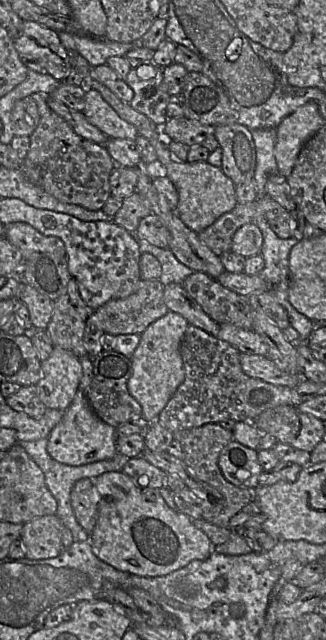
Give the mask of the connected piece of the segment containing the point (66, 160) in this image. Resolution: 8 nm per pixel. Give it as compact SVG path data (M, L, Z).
M47 111L30 136L30 150L23 167L40 168L41 188L58 200L85 209L101 210L111 196L109 178L117 167L105 145L78 135L64 118Z

